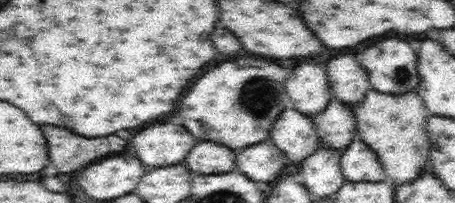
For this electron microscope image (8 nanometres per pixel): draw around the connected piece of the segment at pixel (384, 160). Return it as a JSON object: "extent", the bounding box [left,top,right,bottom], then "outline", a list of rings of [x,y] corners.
{"extent":[354,89,431,184],"outline":[[[370,89],[364,100],[354,107],[354,116],[356,117],[357,135],[360,136],[380,159],[380,163],[384,167],[384,174],[393,184],[410,184],[412,180],[422,172],[424,164],[431,158],[430,139],[427,131],[427,118],[429,112],[423,98],[414,90],[403,92],[400,94],[383,93]]]}

